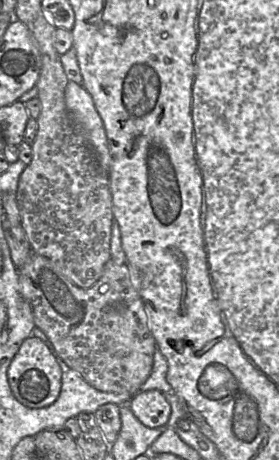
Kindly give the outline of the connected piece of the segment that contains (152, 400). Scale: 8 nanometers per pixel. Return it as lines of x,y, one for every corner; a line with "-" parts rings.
159,390
139,391
129,401
136,418
148,428
167,426
171,406

